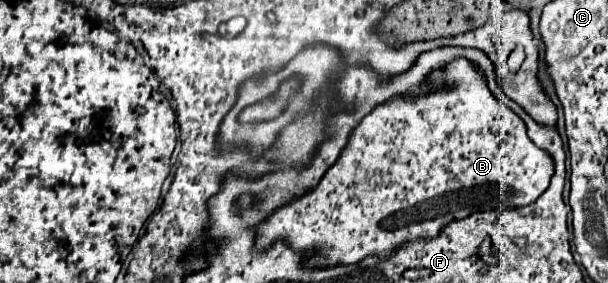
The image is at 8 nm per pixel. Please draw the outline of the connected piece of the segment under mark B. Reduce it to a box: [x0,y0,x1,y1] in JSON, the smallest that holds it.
[257,60,553,266]

